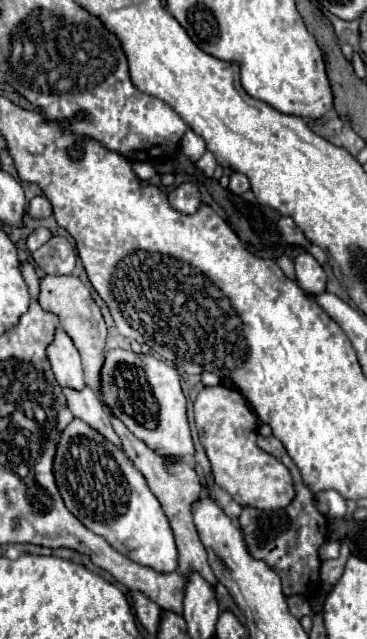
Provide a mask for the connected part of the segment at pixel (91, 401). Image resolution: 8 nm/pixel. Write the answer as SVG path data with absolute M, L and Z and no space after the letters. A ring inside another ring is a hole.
M65 388L63 392L67 396L67 406L69 406L69 410L73 412L75 418L89 424L93 430L103 434L115 446L121 446L121 440L117 438L117 434L115 434L115 430L111 426L109 414L103 410L103 404L101 404L101 400L97 398L97 394L93 390L83 388L83 390L77 392L77 390Z

